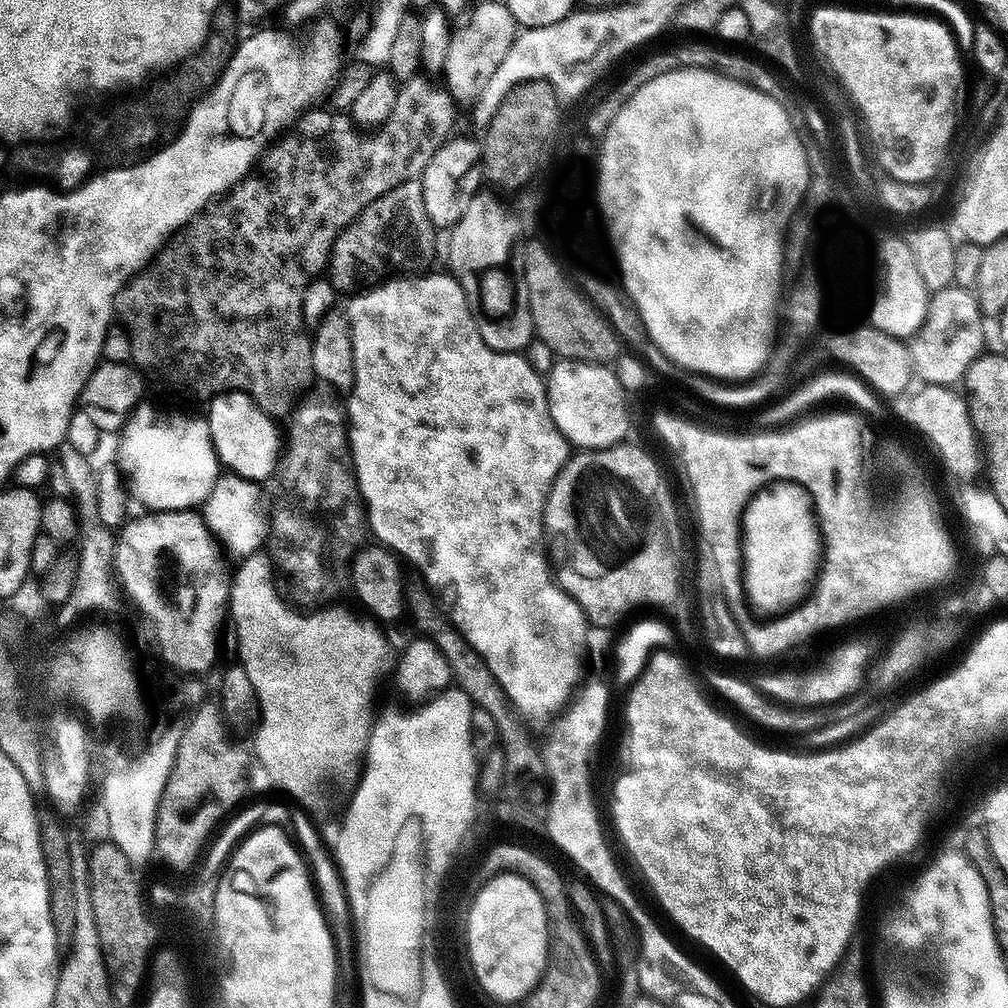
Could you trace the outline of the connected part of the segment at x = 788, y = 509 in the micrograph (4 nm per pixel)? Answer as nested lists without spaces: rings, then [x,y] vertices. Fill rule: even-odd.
[[[781,485],[777,488],[763,491],[757,497],[748,501],[742,517],[742,590],[750,590],[746,597],[749,605],[754,598],[768,598],[770,602],[759,604],[762,614],[767,608],[774,608],[781,614],[792,611],[792,608],[806,596],[806,586],[809,579],[817,571],[820,554],[820,538],[817,516],[808,506],[808,496],[792,485]],[[754,584],[760,584],[760,592],[754,594]]]

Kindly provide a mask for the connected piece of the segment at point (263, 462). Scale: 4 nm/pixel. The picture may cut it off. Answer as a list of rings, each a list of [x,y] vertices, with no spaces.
[[[222,392],[211,397],[207,404],[206,419],[210,430],[210,438],[221,465],[229,473],[236,473],[242,479],[255,482],[263,482],[262,480],[266,479],[267,476],[269,479],[275,473],[276,466],[280,463],[282,455],[282,432],[281,429],[280,432],[276,429],[277,421],[268,413],[262,411],[245,392]]]

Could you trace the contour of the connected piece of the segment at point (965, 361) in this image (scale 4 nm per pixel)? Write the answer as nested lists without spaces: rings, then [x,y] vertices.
[[[949,286],[929,295],[924,323],[917,332],[920,348],[911,351],[913,373],[934,386],[952,386],[959,383],[964,374],[983,351],[983,332],[972,324],[960,324],[956,316],[955,287]]]

